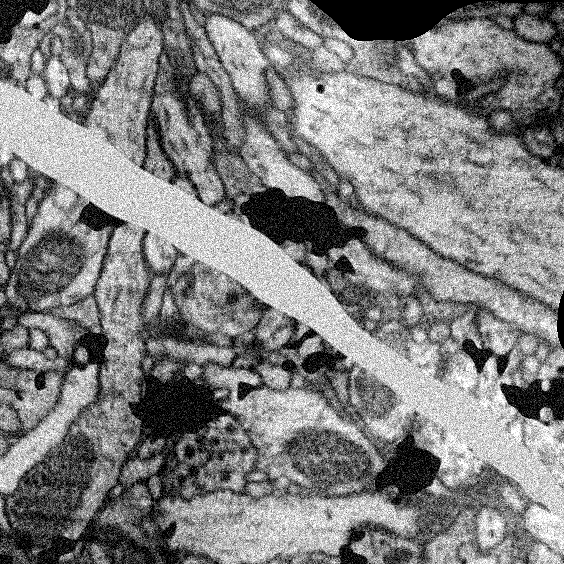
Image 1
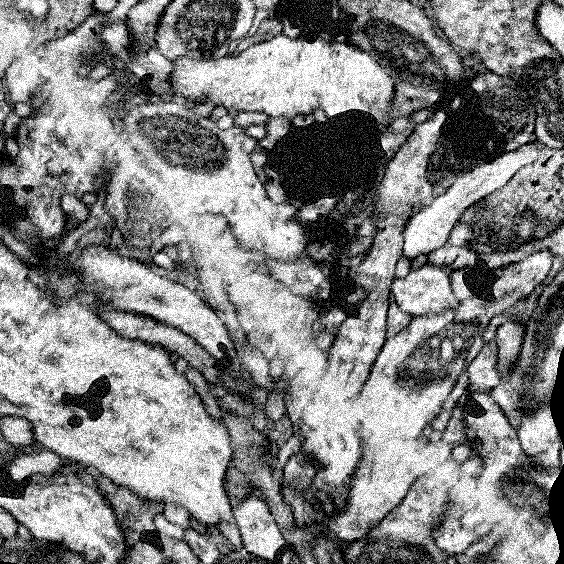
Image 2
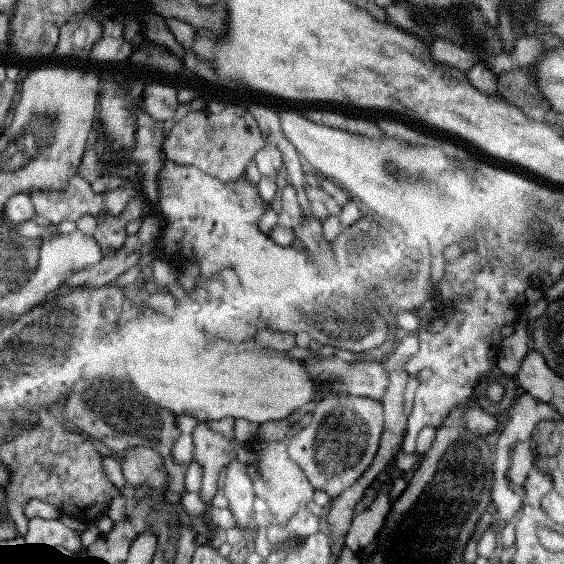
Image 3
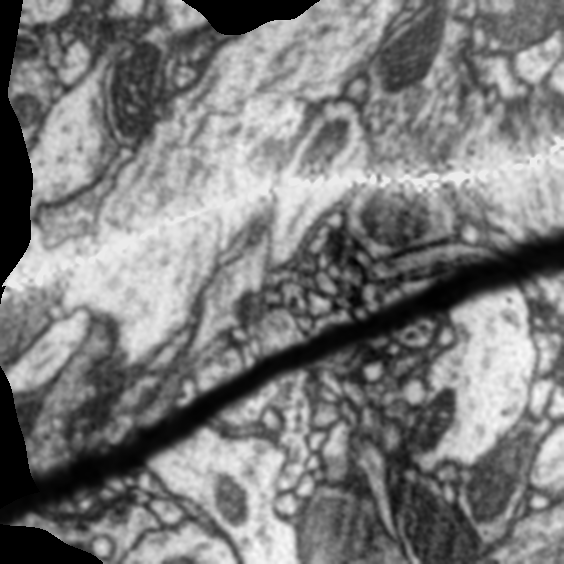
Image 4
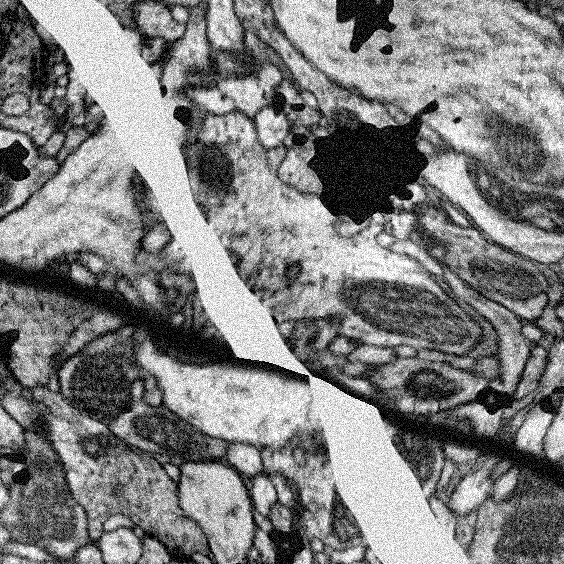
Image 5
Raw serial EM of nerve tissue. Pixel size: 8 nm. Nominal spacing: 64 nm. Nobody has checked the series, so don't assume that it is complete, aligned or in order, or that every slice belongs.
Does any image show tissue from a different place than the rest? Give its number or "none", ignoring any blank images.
none

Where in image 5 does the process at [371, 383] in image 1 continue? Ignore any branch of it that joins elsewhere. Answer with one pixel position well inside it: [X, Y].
[507, 279]

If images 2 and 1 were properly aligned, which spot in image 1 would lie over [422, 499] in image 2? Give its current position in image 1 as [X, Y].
[95, 65]

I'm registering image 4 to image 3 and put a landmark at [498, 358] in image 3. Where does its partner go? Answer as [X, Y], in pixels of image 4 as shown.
[515, 110]

